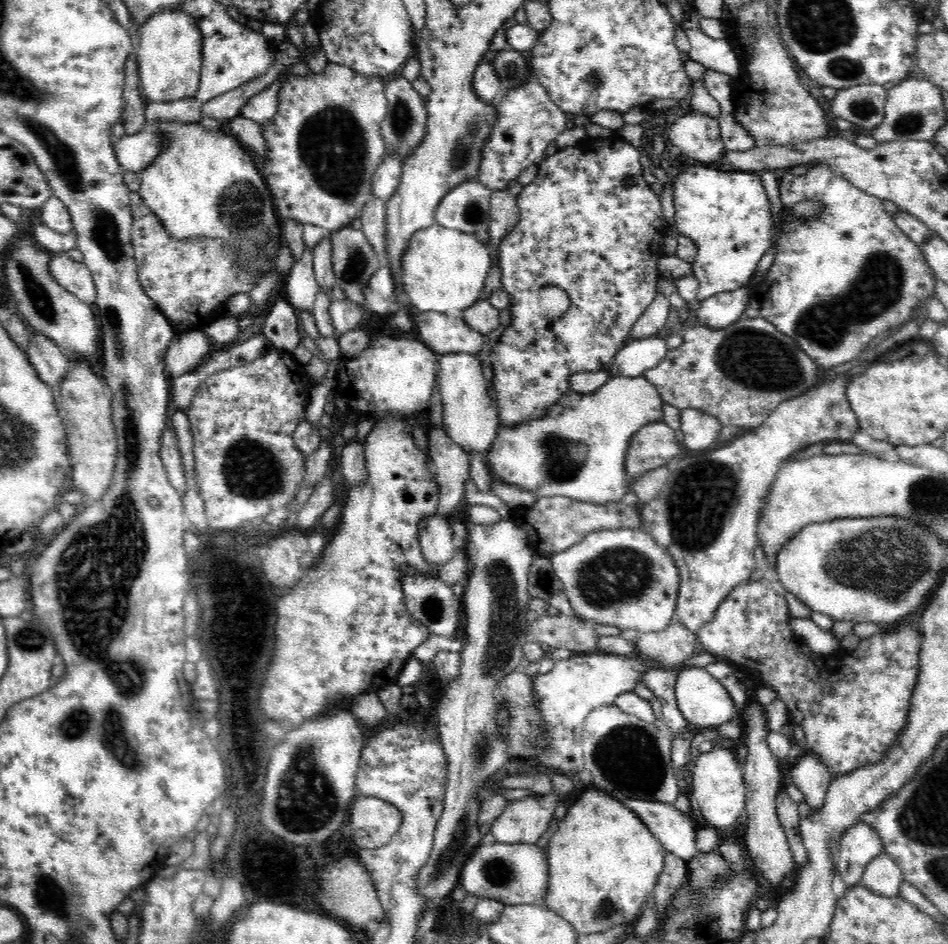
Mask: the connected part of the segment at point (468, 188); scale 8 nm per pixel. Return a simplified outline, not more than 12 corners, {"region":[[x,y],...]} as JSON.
{"region":[[477,178],[441,198],[435,223],[488,231],[491,190]]}

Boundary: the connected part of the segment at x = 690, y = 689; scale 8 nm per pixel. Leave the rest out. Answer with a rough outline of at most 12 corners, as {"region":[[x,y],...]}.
{"region":[[704,667],[680,670],[678,708],[696,728],[717,727],[738,712]]}

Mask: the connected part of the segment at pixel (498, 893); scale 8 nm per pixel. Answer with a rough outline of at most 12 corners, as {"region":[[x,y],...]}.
{"region":[[480,845],[459,886],[505,905],[541,904],[547,851]]}

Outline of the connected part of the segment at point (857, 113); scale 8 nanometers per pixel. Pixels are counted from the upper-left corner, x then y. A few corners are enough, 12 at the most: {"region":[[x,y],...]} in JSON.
{"region":[[857,85],[837,92],[832,114],[856,130],[884,121],[887,90]]}

